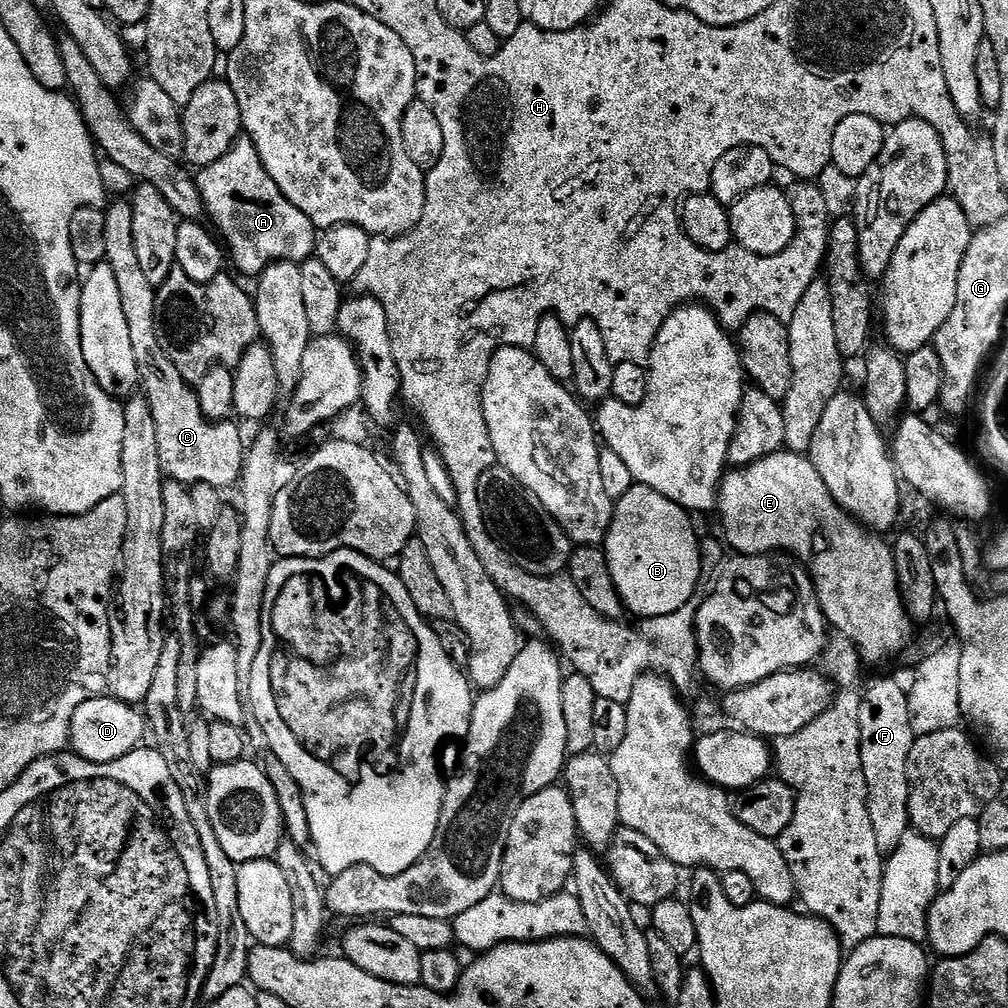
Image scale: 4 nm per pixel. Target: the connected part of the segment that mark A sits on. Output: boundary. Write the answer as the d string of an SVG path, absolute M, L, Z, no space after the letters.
M237 140L218 162L199 173L198 183L207 219L212 219L211 227L218 233L238 271L256 278L272 263L280 260L299 262L315 253L318 230L310 218L278 190L274 178L266 174L266 166L262 166L262 158L258 158L252 140Z

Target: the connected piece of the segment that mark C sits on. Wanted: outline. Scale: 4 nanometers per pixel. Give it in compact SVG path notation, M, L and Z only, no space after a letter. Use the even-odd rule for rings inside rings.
M124 198L117 199L112 203L107 205L104 212L105 252L103 259L113 271L121 295L122 311L126 316L126 326L130 332L130 346L134 348L134 362L138 362L139 387L142 389L144 400L148 403L150 414L154 418L154 434L158 436L160 469L167 479L176 480L185 486L209 484L211 488L227 490L231 484L233 487L239 481L244 466L246 440L244 442L243 438L240 437L239 426L241 427L241 425L239 423L236 423L237 425L232 424L233 422L207 420L198 406L195 387L185 382L182 374L178 374L174 362L170 362L170 358L166 358L162 346L158 346L158 338L156 337L156 288L146 282L145 274L141 271L141 265L138 263L137 251L134 250L131 206L129 201Z

